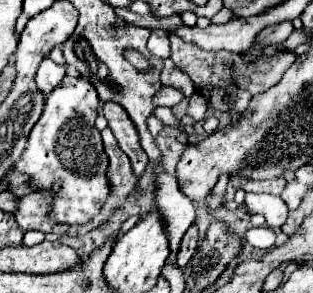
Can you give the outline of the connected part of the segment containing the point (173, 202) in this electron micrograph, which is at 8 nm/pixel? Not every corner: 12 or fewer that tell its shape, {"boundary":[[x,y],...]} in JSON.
{"boundary":[[157,168],[155,208],[171,238],[175,262],[181,236],[195,222],[191,200]]}

